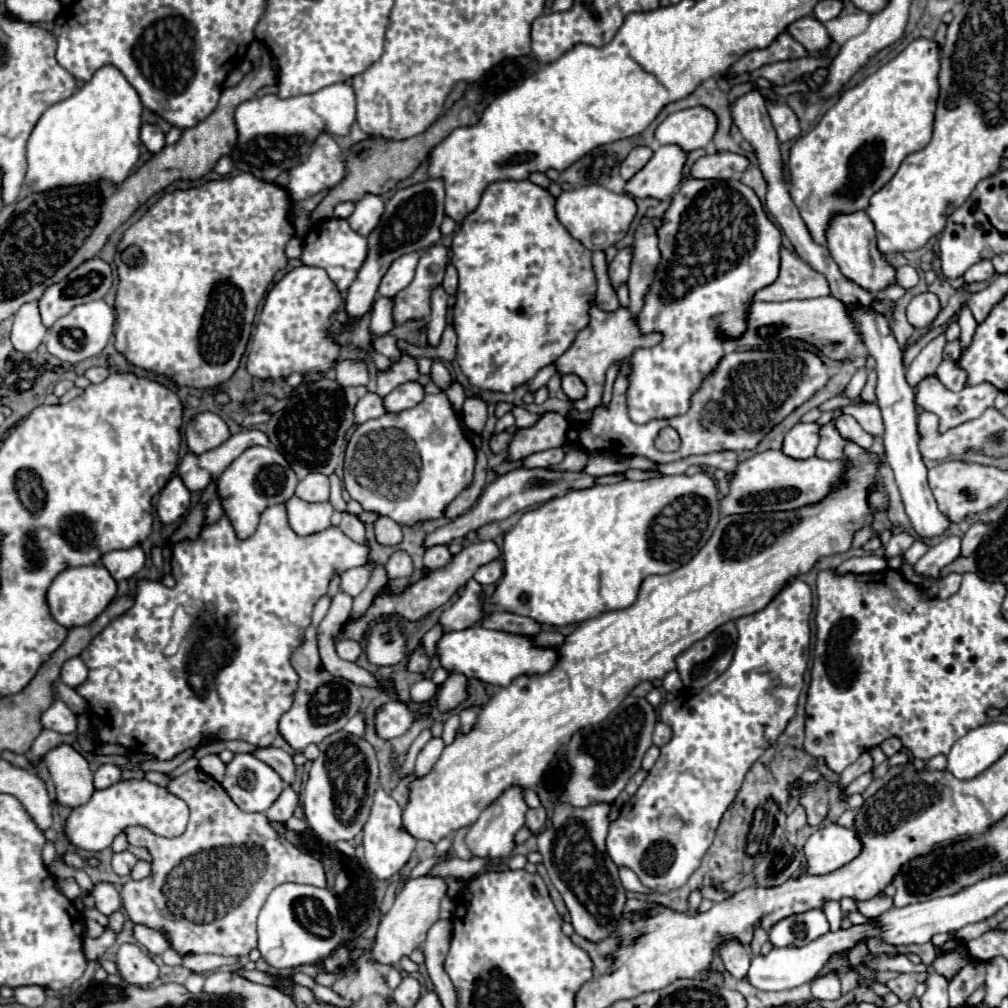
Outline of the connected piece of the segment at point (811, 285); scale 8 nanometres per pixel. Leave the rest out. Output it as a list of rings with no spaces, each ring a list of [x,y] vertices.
[[[781,249],[781,273],[777,283],[757,291],[757,301],[789,301],[811,299],[831,295],[825,275],[809,267],[799,255],[789,249]]]

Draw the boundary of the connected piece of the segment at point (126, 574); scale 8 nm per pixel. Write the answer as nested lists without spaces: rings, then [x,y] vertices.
[[[139,545],[131,549],[119,549],[119,551],[109,551],[101,557],[103,565],[107,571],[113,575],[115,581],[123,581],[133,577],[145,563],[145,553]]]

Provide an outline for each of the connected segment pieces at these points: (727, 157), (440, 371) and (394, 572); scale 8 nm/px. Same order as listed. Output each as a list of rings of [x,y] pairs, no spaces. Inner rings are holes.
[[[719,151],[715,155],[705,155],[693,163],[691,175],[695,179],[731,179],[735,171],[747,171],[749,159],[739,153]]]
[[[435,361],[435,363],[433,363],[431,379],[433,379],[433,383],[435,383],[439,389],[447,389],[447,387],[451,387],[451,383],[453,383],[449,371],[445,369],[445,365],[443,365],[441,361]]]
[[[397,551],[393,553],[393,557],[389,557],[389,577],[409,577],[413,573],[413,563],[409,559],[409,555],[405,551]]]

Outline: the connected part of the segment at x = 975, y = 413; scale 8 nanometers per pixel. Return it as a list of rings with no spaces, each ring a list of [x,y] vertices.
[[[935,375],[925,377],[919,383],[915,403],[939,417],[939,431],[947,433],[949,429],[981,417],[997,397],[997,389],[989,383],[977,387],[965,387],[959,393],[947,391]]]

